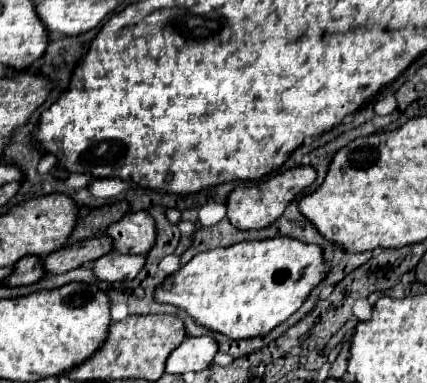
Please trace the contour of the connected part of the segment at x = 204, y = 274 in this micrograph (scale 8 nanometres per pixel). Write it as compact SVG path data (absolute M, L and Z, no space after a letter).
M271 238L271 240L251 240L239 242L229 248L215 248L209 252L201 252L193 256L181 270L169 274L155 288L155 302L171 304L179 310L185 310L199 326L205 326L213 332L225 334L231 340L265 336L275 326L285 322L291 314L295 314L309 292L325 278L329 272L329 264L323 260L321 248L317 244L305 244L293 238Z

